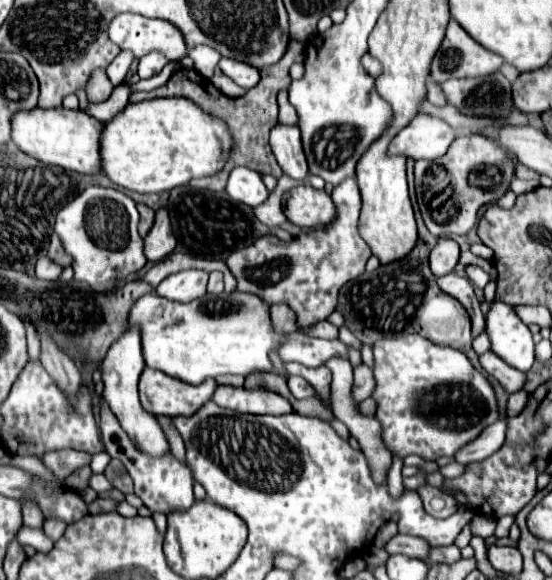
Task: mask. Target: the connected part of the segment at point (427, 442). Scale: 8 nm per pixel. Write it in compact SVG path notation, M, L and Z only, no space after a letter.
M404 335L400 339L382 339L380 343L374 343L372 345L372 351L374 351L374 375L376 375L376 391L372 393L372 397L378 401L378 411L376 411L376 417L380 417L380 423L384 425L384 441L388 443L388 449L400 457L406 457L406 455L420 455L422 459L428 459L428 461L434 461L438 457L452 457L458 453L460 447L464 447L466 443L474 441L488 425L496 423L498 421L498 399L496 399L496 391L492 387L492 383L472 367L472 363L468 361L468 357L462 353L462 351L456 351L456 349L450 349L450 347L442 347L442 345L436 345L420 335Z

